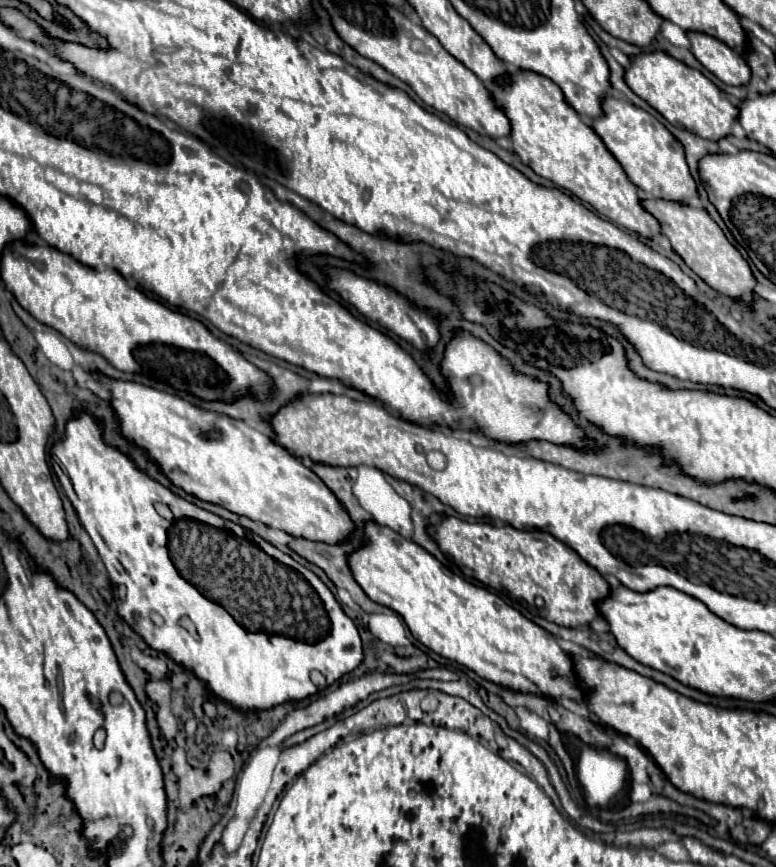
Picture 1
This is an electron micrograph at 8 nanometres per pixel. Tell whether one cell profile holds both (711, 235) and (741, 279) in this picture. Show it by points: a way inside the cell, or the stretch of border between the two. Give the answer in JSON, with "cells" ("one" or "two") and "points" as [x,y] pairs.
{"cells":"one","points":[[740,279]]}

